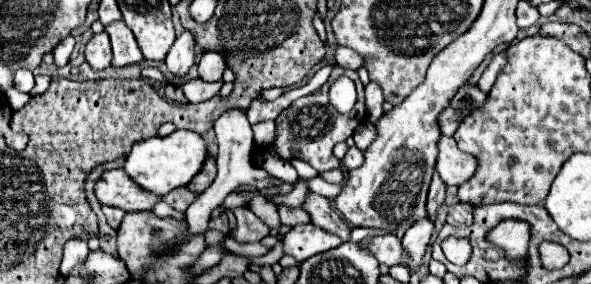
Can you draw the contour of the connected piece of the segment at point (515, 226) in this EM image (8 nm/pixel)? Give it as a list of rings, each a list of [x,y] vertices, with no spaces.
[[[503,220],[497,228],[489,232],[489,240],[503,248],[511,260],[521,260],[529,244],[529,224],[519,220]]]

